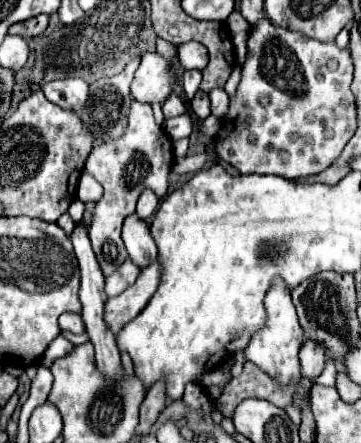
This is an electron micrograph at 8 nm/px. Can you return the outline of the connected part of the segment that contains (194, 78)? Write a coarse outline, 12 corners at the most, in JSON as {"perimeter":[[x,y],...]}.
{"perimeter":[[198,69],[184,71],[182,85],[188,99],[200,87],[202,73]]}

